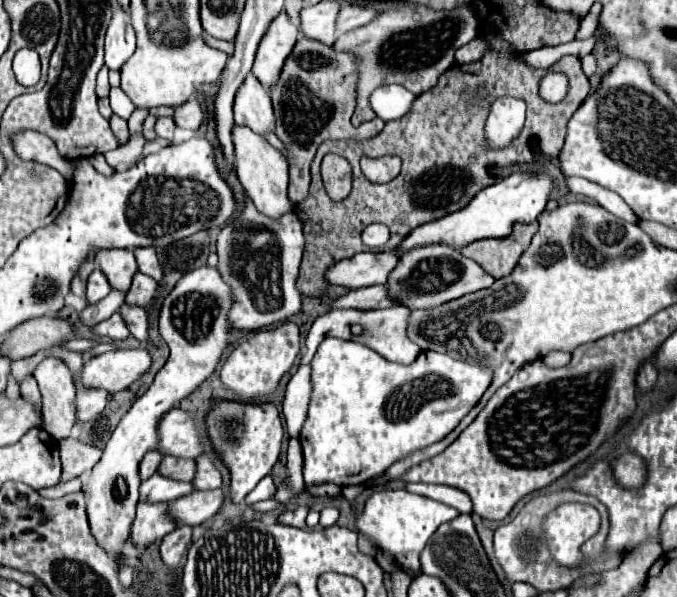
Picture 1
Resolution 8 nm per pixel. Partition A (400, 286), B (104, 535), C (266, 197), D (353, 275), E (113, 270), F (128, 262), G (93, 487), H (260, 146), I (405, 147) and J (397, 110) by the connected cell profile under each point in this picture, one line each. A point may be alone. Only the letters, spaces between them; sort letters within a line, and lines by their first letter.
A
B G
C H
D
E F
I
J

